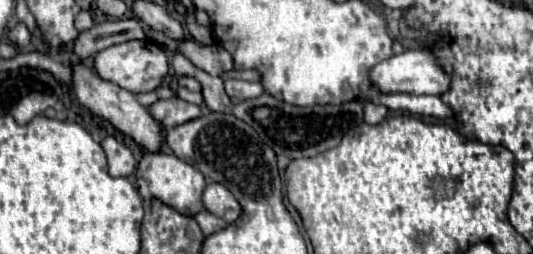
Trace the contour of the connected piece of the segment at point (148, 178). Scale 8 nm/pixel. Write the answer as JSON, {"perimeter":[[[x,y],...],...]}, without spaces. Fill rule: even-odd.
{"perimeter":[[[146,153],[142,157],[142,161],[138,163],[136,183],[138,183],[138,191],[144,199],[156,197],[182,215],[196,215],[204,209],[204,205],[202,205],[202,191],[206,189],[204,175],[198,173],[192,165],[180,161],[172,153]]]}

